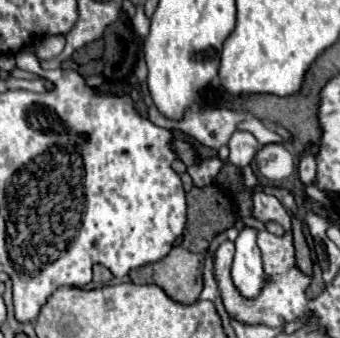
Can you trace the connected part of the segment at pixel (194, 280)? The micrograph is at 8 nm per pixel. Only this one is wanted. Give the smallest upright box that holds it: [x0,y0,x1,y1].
[129,183,237,303]

